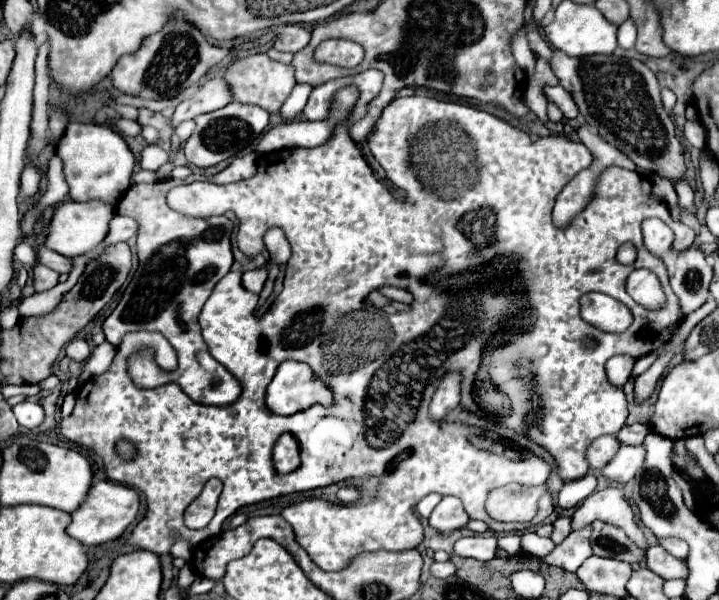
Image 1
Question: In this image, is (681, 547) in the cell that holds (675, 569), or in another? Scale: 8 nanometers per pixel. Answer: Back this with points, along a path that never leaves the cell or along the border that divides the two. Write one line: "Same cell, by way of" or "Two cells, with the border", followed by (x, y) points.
Two cells, with the border (659, 544), (666, 551), (668, 551), (670, 555), (673, 555), (678, 559), (687, 560)

